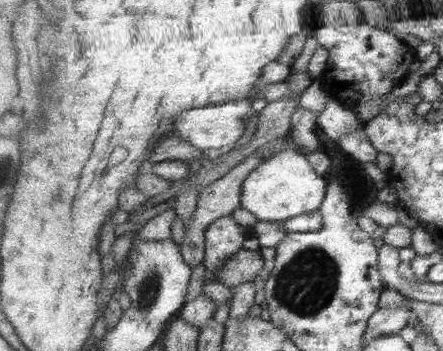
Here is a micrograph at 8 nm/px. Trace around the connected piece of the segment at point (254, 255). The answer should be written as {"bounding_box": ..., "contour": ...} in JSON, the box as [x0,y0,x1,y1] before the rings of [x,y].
{"bounding_box":[215,249,270,288],"contour":[[[244,249],[241,253],[238,253],[235,257],[229,259],[229,261],[225,263],[225,267],[221,268],[221,271],[217,271],[215,275],[219,282],[235,288],[246,282],[256,281],[255,278],[257,278],[257,276],[262,276],[263,269],[267,266],[270,266],[270,264],[263,258],[259,251],[251,252],[251,250]]]}

